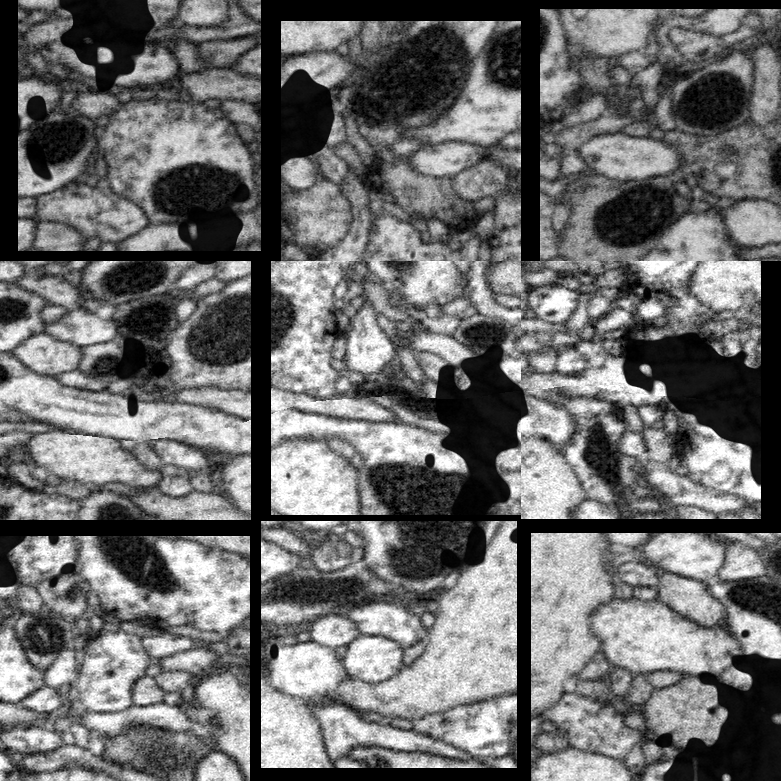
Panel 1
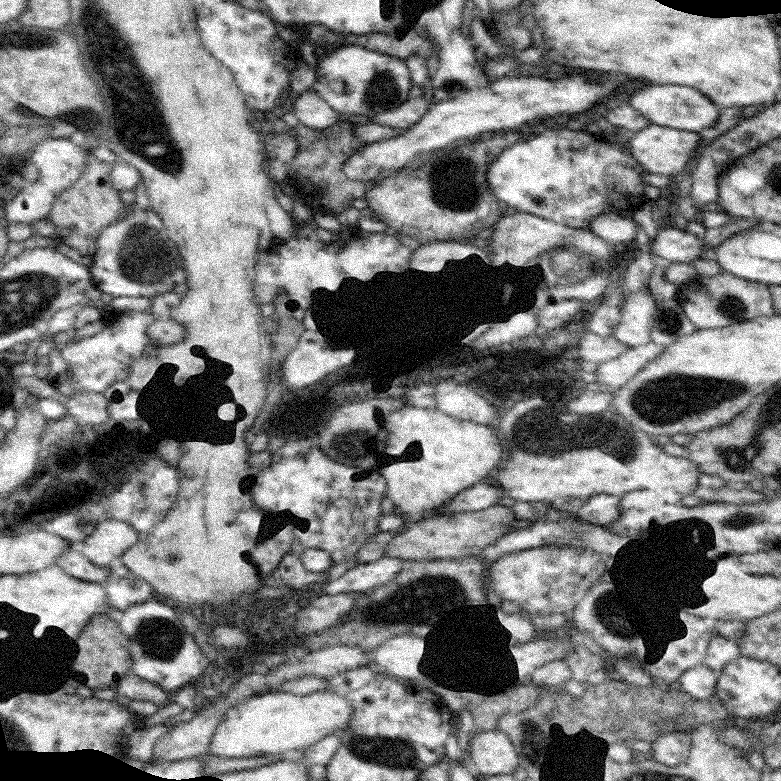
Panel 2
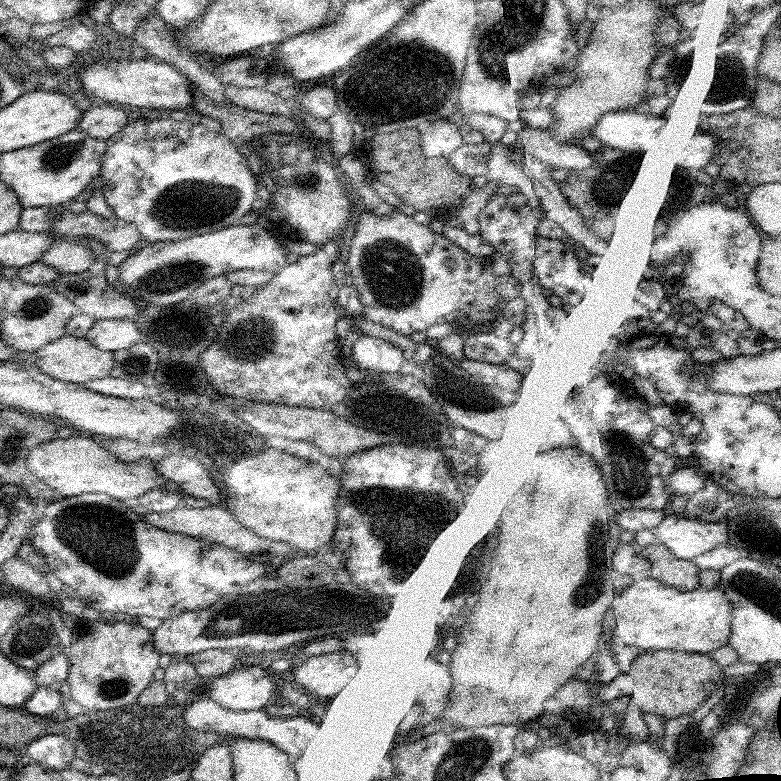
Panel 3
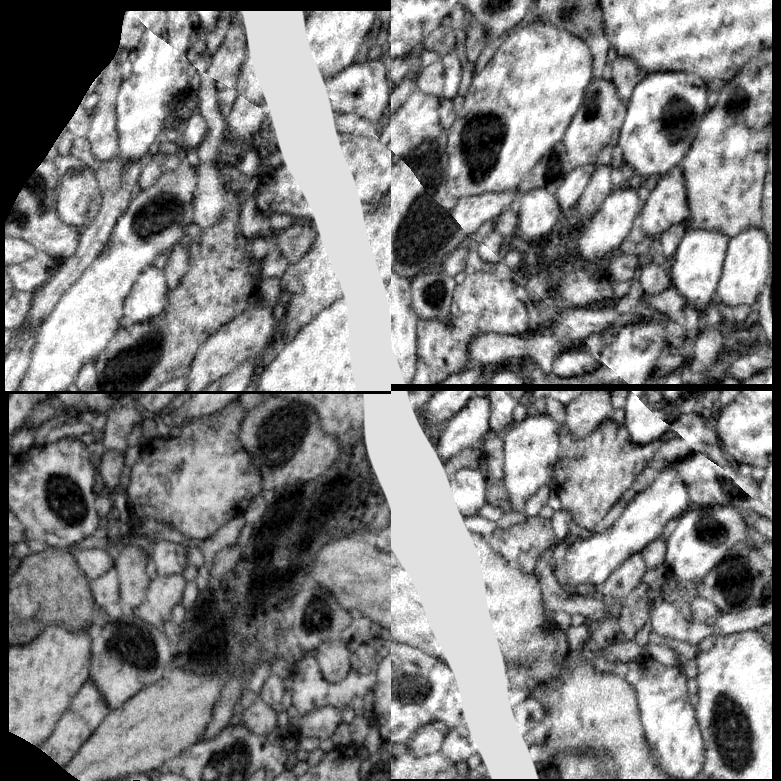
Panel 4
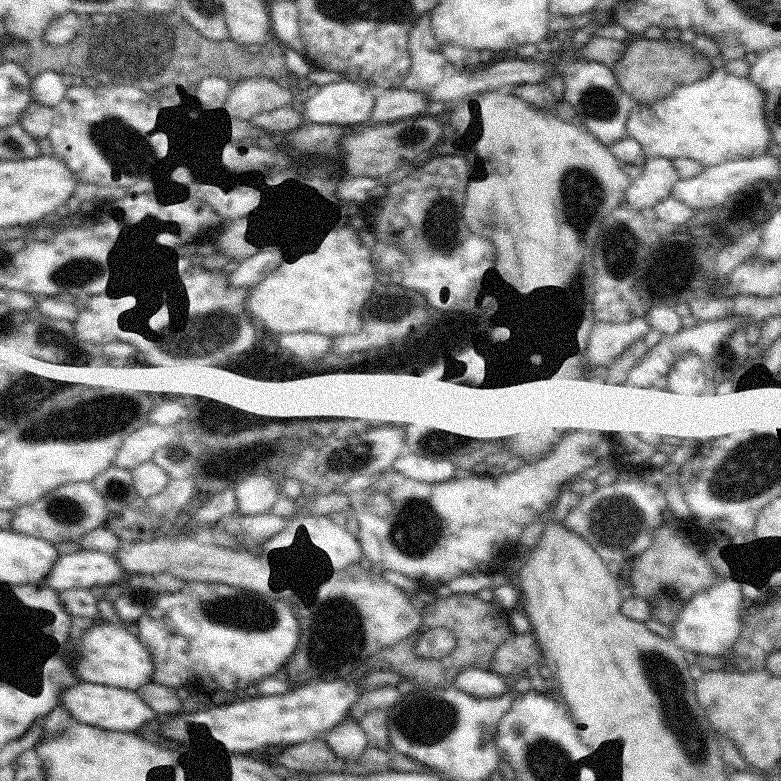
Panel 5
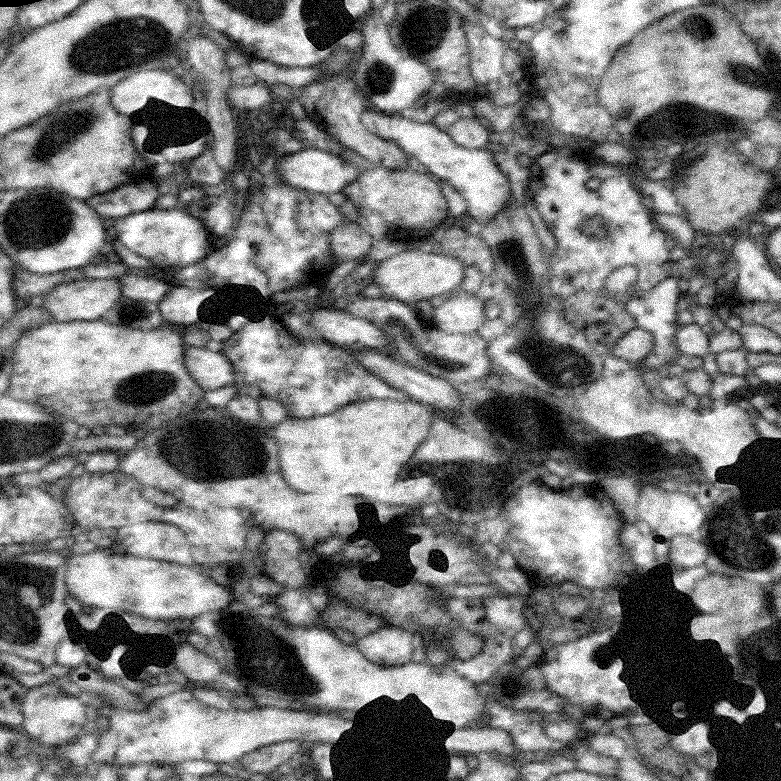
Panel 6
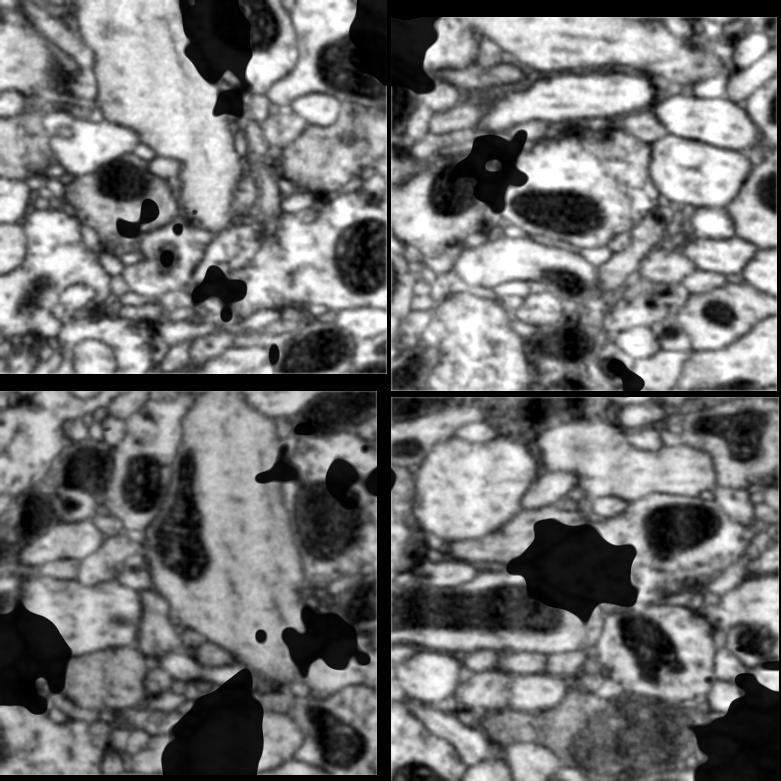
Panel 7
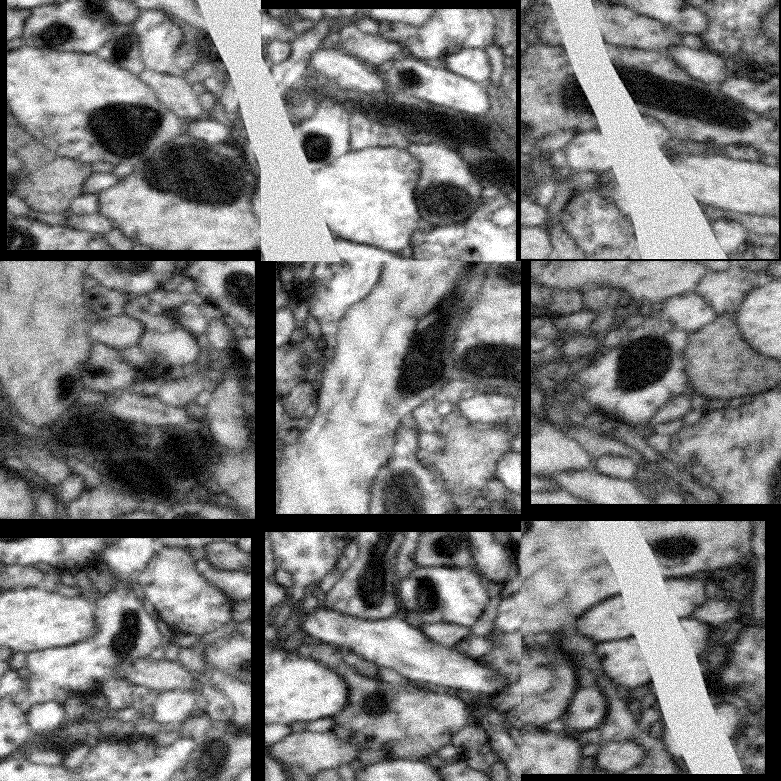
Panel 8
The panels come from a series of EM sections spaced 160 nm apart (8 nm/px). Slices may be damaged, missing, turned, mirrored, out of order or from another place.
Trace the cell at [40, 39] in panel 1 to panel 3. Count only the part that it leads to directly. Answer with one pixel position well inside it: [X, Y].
[80, 39]

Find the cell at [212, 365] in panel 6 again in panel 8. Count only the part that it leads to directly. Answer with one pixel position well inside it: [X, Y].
[176, 93]

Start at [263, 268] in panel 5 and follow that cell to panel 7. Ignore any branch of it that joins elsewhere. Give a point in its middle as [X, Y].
[548, 487]

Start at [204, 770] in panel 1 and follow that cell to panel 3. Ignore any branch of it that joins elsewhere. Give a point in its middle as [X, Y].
[214, 770]

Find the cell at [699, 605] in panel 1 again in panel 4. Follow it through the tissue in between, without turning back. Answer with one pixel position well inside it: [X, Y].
[163, 592]

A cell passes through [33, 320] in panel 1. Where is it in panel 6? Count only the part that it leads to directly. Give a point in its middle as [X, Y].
[86, 300]

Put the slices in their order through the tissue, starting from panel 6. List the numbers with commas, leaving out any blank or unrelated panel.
6, 4, 8, 2, 5, 7, 3, 1

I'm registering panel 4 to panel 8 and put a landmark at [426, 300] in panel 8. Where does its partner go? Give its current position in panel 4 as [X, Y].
[619, 766]

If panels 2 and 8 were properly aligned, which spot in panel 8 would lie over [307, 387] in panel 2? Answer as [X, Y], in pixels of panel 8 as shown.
[475, 135]

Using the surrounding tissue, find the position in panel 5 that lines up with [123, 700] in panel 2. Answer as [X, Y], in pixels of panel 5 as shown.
[630, 36]

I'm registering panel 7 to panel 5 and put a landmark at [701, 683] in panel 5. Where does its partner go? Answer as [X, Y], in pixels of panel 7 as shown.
[84, 96]

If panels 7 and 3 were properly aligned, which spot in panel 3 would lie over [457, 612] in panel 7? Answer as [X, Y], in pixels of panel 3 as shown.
[305, 612]

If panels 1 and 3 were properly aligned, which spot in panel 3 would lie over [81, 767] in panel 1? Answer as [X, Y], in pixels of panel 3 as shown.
[74, 766]

